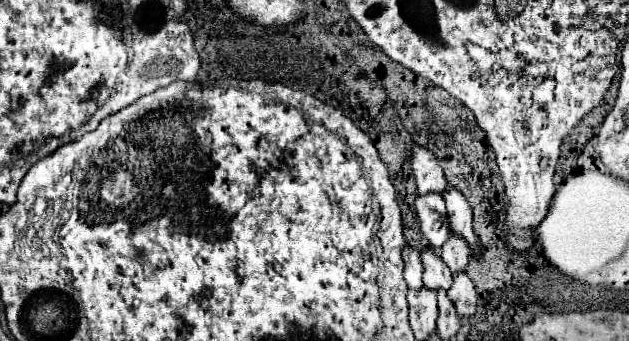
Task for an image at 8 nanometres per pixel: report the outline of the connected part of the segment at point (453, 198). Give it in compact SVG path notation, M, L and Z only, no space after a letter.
M447 186L445 194L443 194L445 202L447 202L447 214L449 214L449 226L453 230L459 230L459 234L463 234L473 250L473 254L479 250L479 240L473 234L471 228L471 206L467 202L467 198L455 188L455 186Z

